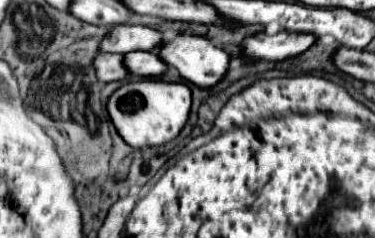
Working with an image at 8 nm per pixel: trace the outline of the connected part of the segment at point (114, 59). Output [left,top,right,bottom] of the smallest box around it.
[95,52,129,82]

